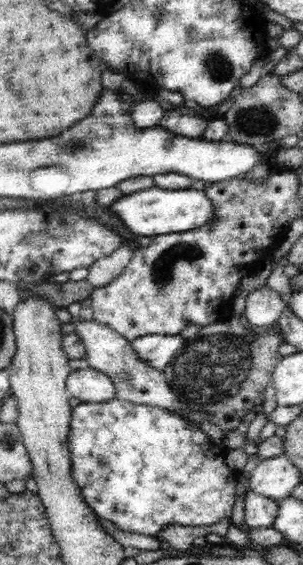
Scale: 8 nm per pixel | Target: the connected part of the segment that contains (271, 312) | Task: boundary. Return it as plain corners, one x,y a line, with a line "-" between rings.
268,286
250,292
243,310
252,326
275,325
285,308
285,297

